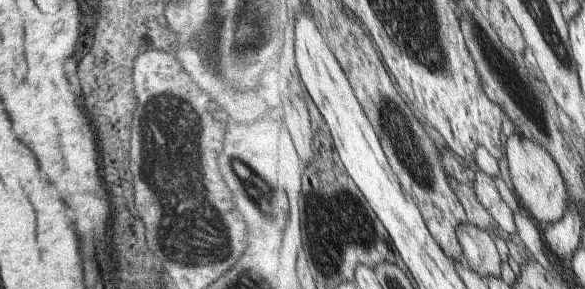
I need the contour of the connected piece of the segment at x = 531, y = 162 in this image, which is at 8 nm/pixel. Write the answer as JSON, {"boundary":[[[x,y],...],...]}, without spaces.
{"boundary":[[[515,132],[505,144],[505,155],[513,183],[513,190],[520,206],[523,206],[536,224],[541,227],[560,222],[569,207],[569,192],[555,158],[542,145],[536,144]]]}

